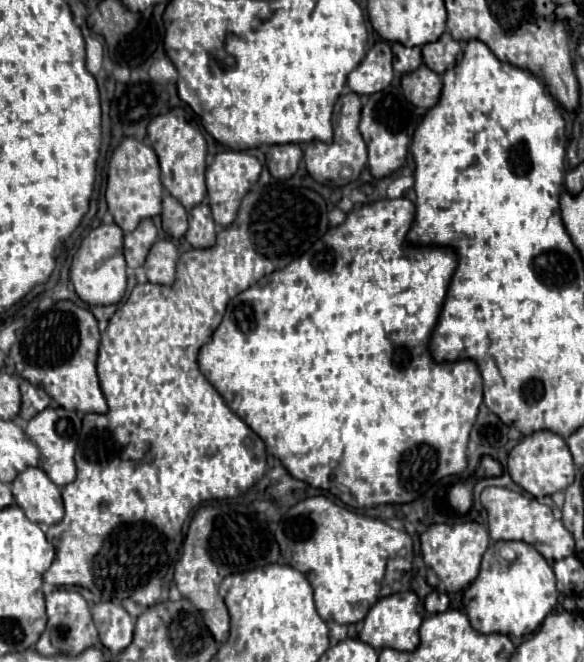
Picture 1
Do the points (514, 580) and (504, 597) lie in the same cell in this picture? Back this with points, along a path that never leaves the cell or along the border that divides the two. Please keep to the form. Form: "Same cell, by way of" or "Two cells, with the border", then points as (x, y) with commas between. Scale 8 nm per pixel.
Same cell, by way of (508, 589)

